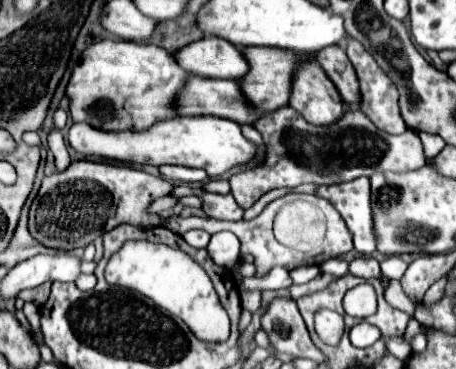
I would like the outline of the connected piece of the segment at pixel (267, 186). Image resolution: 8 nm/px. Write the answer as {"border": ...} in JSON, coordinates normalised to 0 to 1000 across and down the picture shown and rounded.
{"border":[[[627,287],[610,304],[579,309],[557,347],[575,363],[588,396],[583,439],[504,482],[504,520],[535,569],[601,509],[649,509],[671,493],[741,499],[851,461],[895,466],[925,455],[939,434],[908,352],[890,352],[877,369],[842,363],[794,304],[759,304],[737,336],[702,347],[675,336],[654,304]]]}

